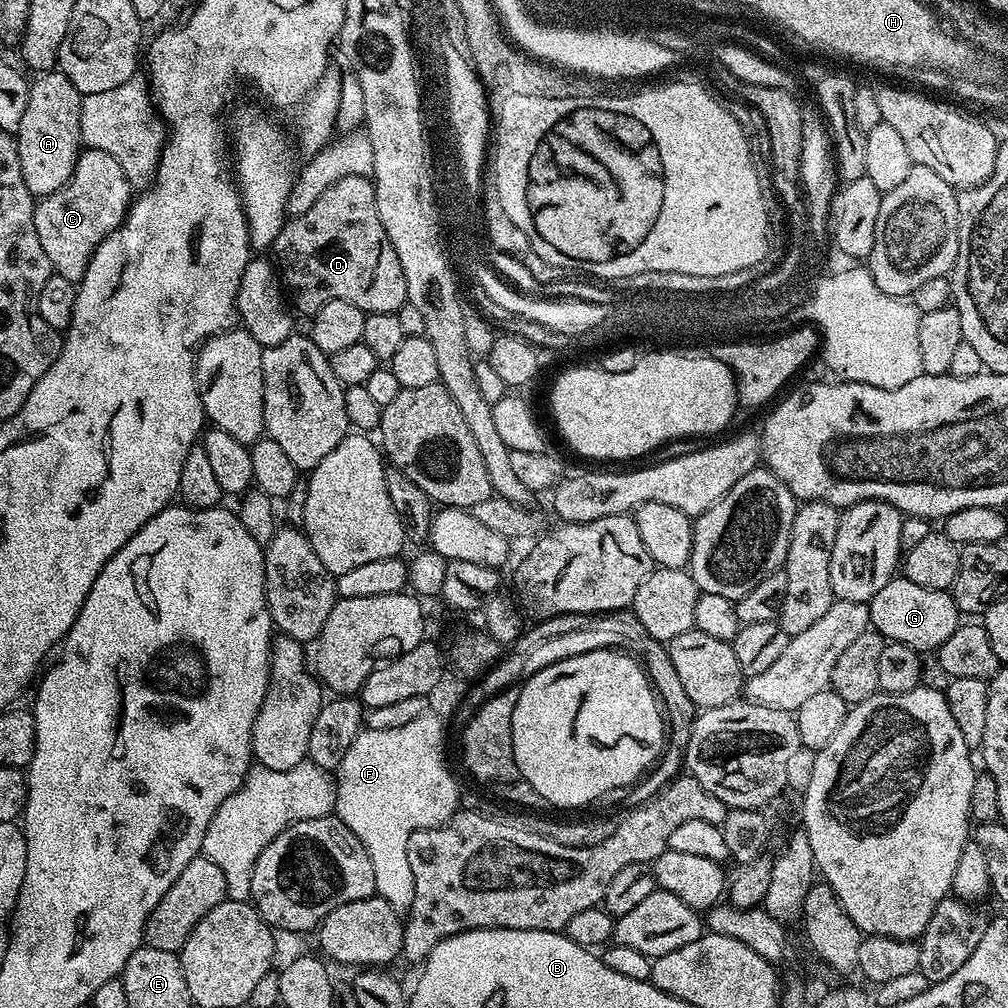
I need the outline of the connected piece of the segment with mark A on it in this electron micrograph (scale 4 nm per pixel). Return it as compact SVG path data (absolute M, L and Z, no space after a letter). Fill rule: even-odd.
M59 70L39 73L31 81L28 97L26 98L26 111L22 117L22 126L14 134L16 137L16 149L22 166L22 178L26 181L26 190L34 198L54 194L74 174L74 166L78 162L82 151L80 142L80 101L82 95L75 89L74 83L64 76Z

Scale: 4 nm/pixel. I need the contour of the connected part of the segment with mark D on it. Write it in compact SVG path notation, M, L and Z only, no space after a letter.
M347 176L330 185L320 195L318 202L306 210L306 214L293 216L285 223L276 239L275 252L274 260L282 273L283 287L290 293L291 303L297 313L315 314L322 310L322 306L326 306L326 302L335 300L350 302L365 314L397 313L403 304L408 303L406 274L402 274L402 262L398 262L398 254L394 254L394 246L382 226L382 218L378 218L376 186L369 177Z

